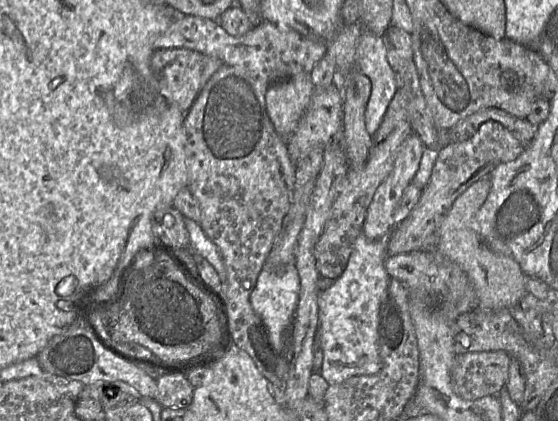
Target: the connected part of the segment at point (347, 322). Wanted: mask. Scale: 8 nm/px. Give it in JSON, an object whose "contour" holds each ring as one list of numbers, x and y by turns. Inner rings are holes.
{"contour":[[360,233,347,267,331,287,318,294,318,332,323,352,320,375,329,386,381,370,378,325,381,304,387,297,391,277,385,269,387,238,371,240]]}

